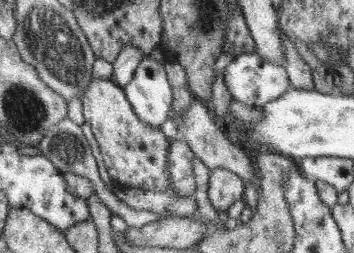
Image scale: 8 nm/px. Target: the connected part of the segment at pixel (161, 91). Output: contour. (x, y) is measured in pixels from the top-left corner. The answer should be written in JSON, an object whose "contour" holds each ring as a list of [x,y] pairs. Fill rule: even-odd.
{"contour":[[[146,55],[134,77],[123,87],[137,116],[148,125],[159,127],[170,117],[172,91],[162,65]]]}

